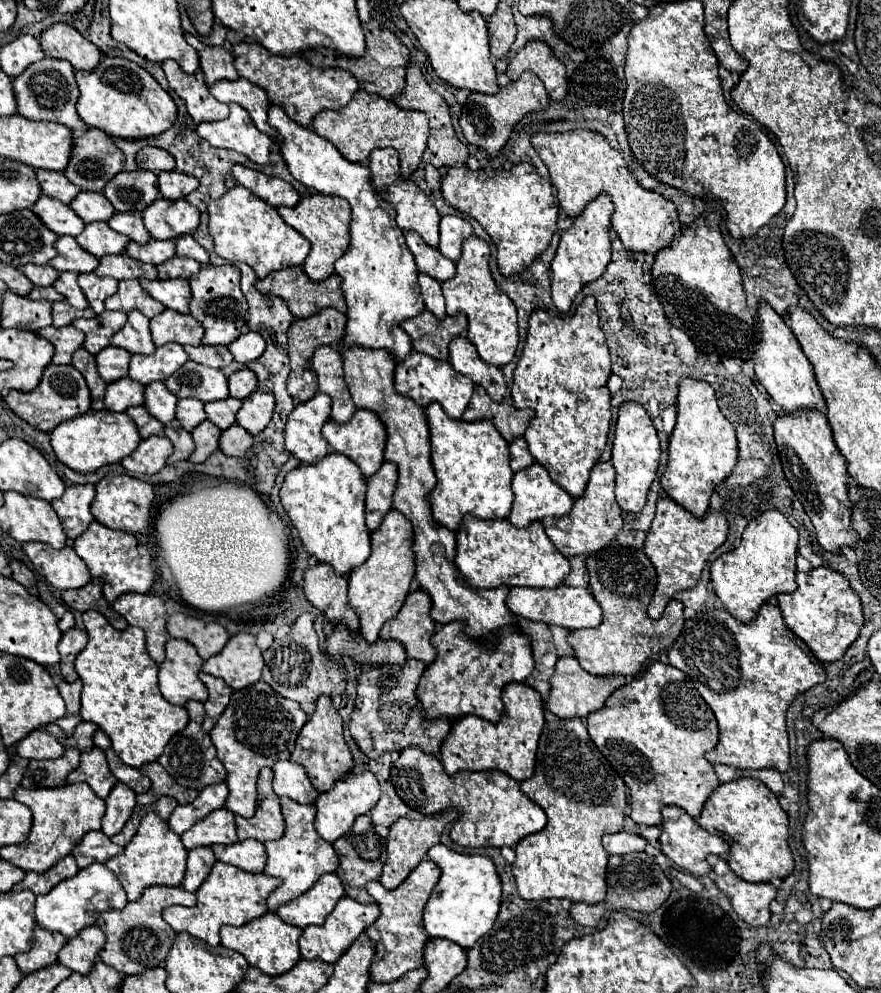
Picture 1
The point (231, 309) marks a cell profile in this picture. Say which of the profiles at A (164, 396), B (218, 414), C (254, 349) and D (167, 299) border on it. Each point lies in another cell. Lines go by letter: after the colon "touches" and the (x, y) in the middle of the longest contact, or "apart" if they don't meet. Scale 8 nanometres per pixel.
A: apart
B: apart
C: touches (234, 339)
D: touches (191, 294)

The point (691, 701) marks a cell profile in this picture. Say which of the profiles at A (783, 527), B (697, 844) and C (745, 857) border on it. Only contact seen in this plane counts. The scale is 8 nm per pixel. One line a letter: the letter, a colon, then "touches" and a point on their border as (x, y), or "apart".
A: apart
B: touches (678, 807)
C: touches (706, 801)

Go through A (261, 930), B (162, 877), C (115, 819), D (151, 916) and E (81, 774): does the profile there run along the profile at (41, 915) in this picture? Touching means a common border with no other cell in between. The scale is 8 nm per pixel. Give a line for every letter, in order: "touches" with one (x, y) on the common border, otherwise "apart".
A: apart
B: touches (117, 879)
C: apart
D: touches (110, 909)
E: apart

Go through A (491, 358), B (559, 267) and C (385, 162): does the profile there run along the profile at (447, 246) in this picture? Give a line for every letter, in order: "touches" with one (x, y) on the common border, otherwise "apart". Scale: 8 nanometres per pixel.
A: touches (462, 247)
B: apart
C: touches (439, 232)

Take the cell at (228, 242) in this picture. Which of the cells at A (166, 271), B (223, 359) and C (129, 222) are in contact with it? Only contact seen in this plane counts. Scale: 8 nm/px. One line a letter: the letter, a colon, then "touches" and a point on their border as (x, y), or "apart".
A: apart
B: apart
C: apart

